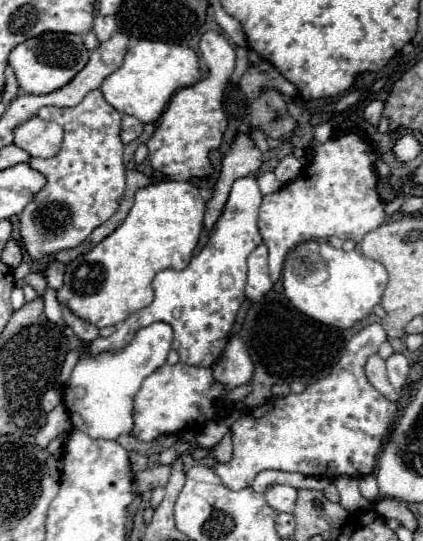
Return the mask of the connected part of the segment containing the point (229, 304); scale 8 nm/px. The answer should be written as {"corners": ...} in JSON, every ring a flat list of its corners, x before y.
{"corners":[[253,177,237,179,231,187,229,199,217,219,209,243,199,255,193,255,187,269,183,271,161,271,153,279,155,299,149,307,127,317,111,337,97,337,85,349,87,355,99,355,107,351,123,349,135,333,155,321,169,323,173,329,173,349,179,353,181,361,197,367,211,367,229,337,235,323,235,315,245,299,247,281,247,255,261,243,257,229,257,211,261,203,261,191]]}

